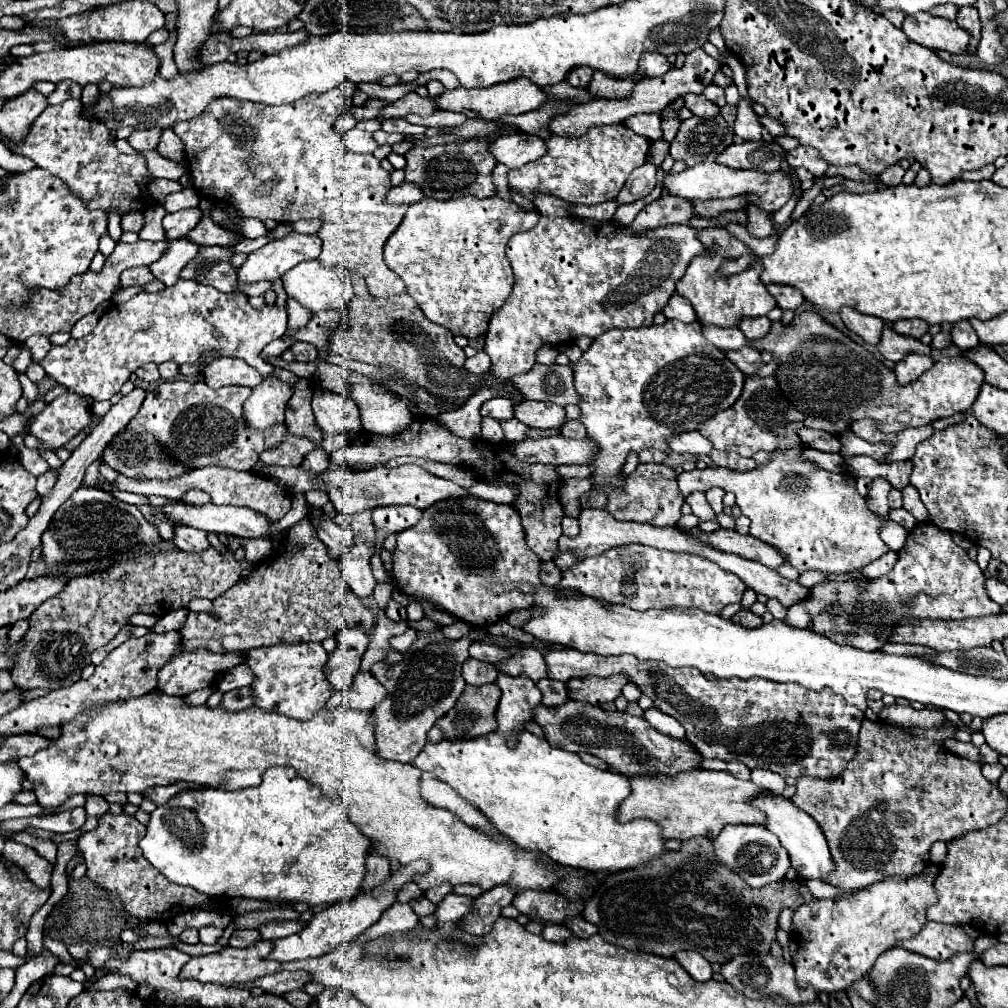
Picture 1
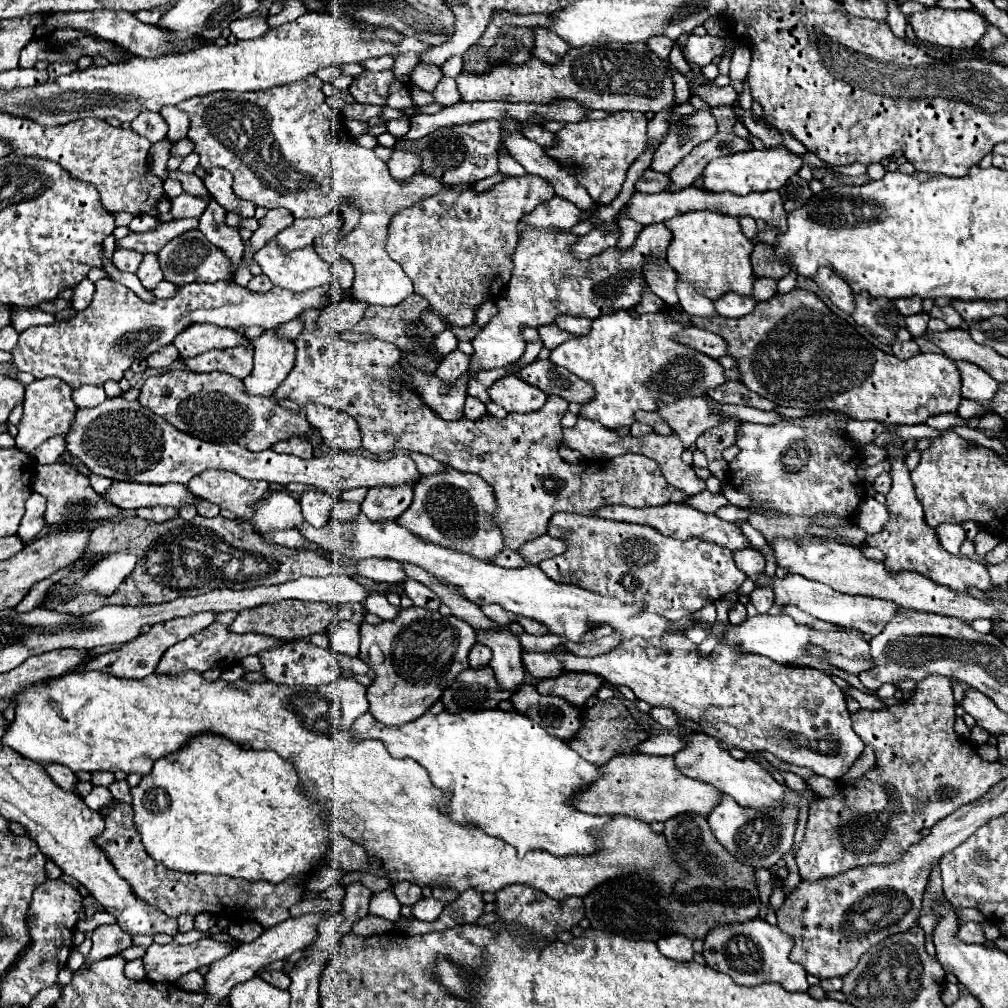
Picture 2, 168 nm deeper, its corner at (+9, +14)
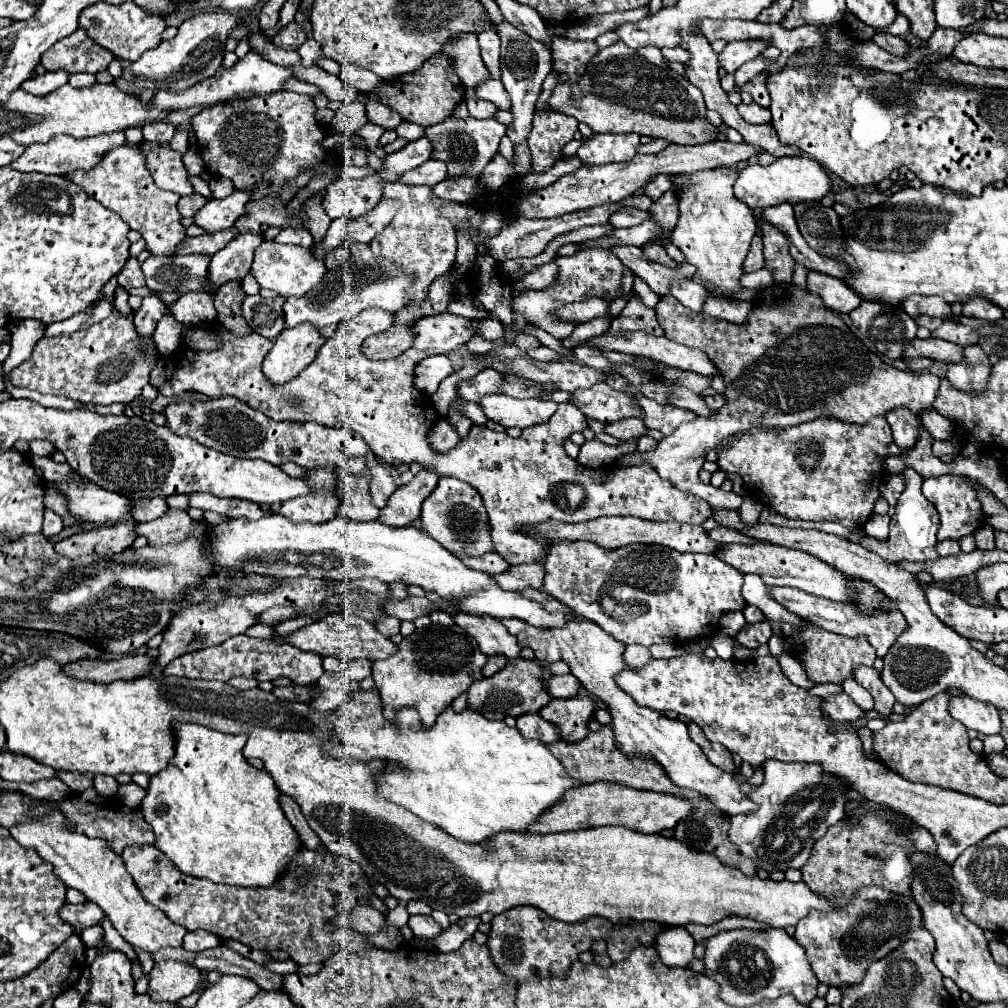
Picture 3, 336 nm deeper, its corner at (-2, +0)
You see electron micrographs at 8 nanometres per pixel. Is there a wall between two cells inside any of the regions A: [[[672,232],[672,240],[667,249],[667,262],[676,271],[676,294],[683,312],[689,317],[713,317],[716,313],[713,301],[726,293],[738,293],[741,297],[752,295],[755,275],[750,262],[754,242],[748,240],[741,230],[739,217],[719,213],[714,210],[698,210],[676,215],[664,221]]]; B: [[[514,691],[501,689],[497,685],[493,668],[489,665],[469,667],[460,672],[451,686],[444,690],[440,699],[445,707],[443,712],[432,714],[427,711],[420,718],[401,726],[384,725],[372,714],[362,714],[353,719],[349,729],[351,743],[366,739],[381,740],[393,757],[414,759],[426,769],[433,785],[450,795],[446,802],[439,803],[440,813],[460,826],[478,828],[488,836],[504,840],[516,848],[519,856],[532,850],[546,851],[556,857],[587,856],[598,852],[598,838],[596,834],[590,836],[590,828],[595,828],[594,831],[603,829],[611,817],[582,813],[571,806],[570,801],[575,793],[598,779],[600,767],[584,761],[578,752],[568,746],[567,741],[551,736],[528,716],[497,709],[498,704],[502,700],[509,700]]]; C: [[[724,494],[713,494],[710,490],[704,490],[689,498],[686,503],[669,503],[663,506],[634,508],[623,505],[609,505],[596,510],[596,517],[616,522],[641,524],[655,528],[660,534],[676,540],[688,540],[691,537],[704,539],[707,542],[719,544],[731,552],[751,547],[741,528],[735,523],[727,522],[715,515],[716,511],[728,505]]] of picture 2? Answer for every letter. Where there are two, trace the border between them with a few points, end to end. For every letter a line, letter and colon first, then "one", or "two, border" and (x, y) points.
A: two, border (677, 277), (679, 276), (686, 280), (698, 292), (712, 301)
B: two, border (496, 709), (486, 708), (476, 711), (464, 710), (459, 712), (445, 710)
C: two, border (685, 503), (705, 513), (714, 514)

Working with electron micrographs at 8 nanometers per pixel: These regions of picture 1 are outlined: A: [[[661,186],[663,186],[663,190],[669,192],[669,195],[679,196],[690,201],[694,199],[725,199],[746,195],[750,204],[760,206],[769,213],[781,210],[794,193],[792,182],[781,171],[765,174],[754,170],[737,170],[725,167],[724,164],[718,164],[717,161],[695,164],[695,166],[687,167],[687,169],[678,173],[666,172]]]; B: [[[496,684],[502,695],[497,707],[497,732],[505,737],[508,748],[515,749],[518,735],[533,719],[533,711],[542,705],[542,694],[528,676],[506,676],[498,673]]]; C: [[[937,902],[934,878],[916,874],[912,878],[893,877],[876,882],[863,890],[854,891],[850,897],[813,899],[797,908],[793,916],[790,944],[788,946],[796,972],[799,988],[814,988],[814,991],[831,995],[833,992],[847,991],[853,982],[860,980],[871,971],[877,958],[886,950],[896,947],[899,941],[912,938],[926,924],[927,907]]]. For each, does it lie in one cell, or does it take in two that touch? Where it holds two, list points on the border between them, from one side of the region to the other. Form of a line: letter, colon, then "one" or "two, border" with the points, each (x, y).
A: one
B: one
C: one

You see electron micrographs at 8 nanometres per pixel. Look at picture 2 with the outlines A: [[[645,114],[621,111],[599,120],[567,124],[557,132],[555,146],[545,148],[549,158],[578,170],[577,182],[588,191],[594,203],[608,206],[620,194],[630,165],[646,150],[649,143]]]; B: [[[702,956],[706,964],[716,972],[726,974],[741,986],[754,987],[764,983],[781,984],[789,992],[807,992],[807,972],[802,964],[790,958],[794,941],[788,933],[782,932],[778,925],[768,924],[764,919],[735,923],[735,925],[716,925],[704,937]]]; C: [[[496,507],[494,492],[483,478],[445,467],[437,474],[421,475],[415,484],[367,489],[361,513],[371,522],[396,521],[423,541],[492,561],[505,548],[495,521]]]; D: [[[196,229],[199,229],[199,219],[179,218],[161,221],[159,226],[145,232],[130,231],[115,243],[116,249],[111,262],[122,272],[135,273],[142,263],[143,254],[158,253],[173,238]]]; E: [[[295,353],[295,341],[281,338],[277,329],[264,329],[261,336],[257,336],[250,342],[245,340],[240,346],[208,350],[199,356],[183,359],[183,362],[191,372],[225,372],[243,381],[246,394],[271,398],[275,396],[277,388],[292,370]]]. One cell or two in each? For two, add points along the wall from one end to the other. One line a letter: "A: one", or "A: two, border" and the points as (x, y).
A: one
B: one
C: two, border (413, 484), (410, 505), (394, 520)
D: two, border (116, 247), (130, 248), (142, 255)
E: two, border (250, 342), (252, 346), (252, 369), (243, 380)

